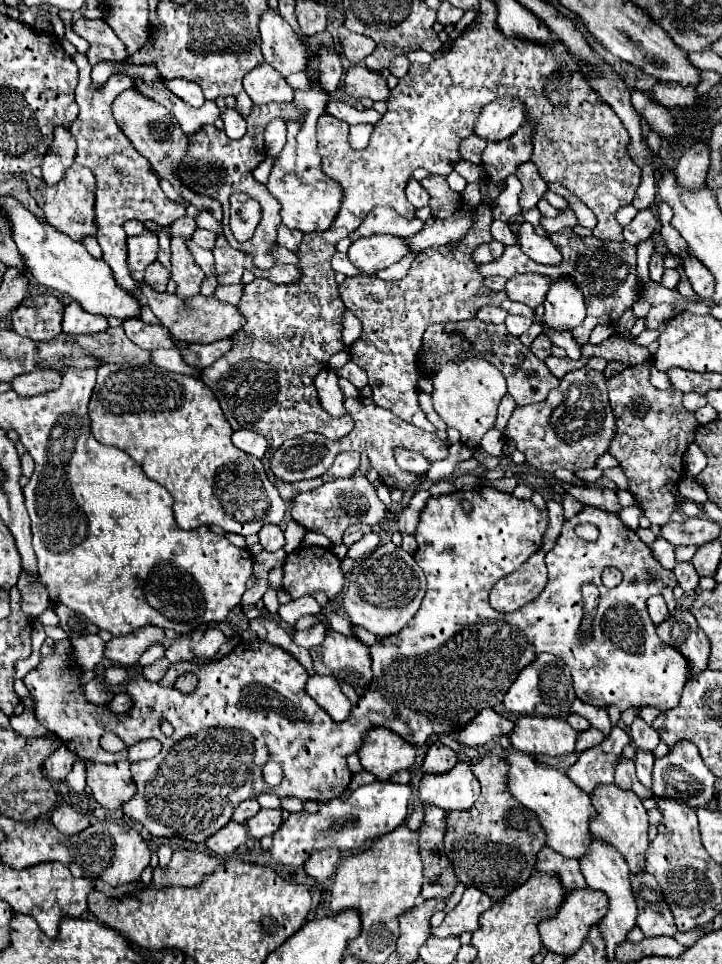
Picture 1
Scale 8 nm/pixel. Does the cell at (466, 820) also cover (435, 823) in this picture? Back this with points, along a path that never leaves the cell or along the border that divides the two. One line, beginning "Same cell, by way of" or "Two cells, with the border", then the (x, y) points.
Two cells, with the border (448, 812), (448, 825), (446, 833), (444, 834), (444, 848), (447, 857), (451, 862), (452, 868), (455, 870), (455, 875), (459, 878), (460, 882)

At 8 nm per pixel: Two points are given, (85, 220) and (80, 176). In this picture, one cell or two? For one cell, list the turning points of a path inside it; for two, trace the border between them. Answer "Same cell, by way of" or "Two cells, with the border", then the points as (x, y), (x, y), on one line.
Same cell, by way of (73, 180)

